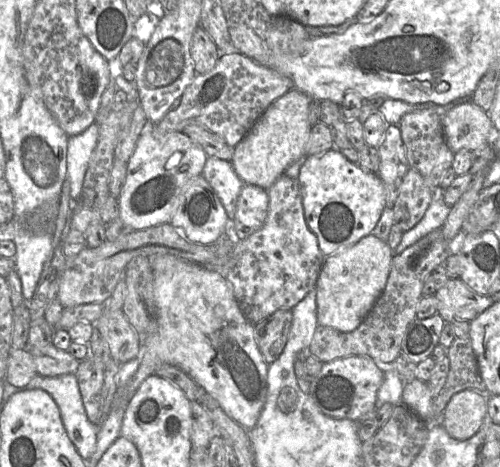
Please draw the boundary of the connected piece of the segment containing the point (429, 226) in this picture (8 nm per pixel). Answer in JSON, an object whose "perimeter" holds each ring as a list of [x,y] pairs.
{"perimeter":[[[440,187],[433,190],[432,201],[427,211],[413,228],[403,233],[399,245],[394,250],[394,256],[399,255],[430,232],[441,229],[451,210],[444,201],[443,191]]]}

